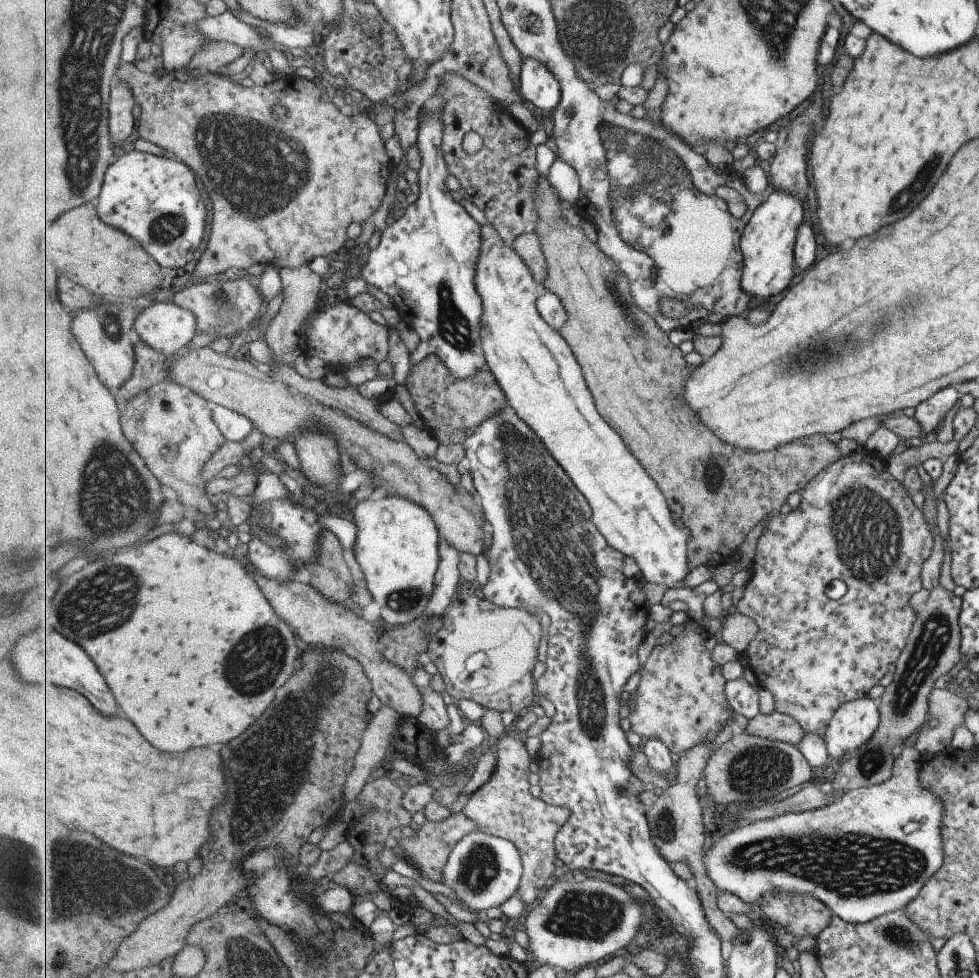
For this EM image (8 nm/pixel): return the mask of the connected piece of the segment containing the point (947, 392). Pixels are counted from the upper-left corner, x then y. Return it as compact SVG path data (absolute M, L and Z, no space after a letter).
M945 387L916 406L912 417L921 428L921 440L933 437L942 424L943 416L957 404L960 396L955 389Z

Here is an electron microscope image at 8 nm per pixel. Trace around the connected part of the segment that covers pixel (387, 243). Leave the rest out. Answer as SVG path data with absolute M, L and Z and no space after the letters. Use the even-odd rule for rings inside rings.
M440 93L440 96L433 95L419 109L416 145L421 150L423 158L418 172L418 199L417 202L409 204L402 217L394 221L391 226L386 226L380 243L367 256L363 266L363 279L390 296L403 320L411 323L419 334L419 346L410 354L413 367L423 362L429 355L437 355L457 378L465 380L479 374L479 370L489 368L481 340L483 298L475 286L477 262L483 246L481 238L483 228L459 202L451 198L448 192L451 190L445 187L445 180L450 174L441 150L445 134L443 108L447 104L446 98L447 94L443 93Z

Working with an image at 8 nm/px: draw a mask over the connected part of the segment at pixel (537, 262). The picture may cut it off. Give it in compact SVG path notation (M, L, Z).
M536 232L521 234L517 238L514 247L518 251L519 256L525 260L527 266L529 266L529 270L534 274L535 282L542 289L543 282L549 278L549 270L540 235Z

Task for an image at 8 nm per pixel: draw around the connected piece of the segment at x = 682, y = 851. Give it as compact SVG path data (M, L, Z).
M701 742L693 748L684 750L680 754L677 764L681 768L681 776L677 782L662 791L660 796L656 798L654 804L647 808L647 820L651 825L651 834L653 842L657 844L657 848L661 850L661 854L667 858L667 862L684 863L691 872L692 883L699 892L701 898L701 906L705 910L705 918L709 925L721 938L721 942L725 942L728 947L730 942L737 940L740 930L730 921L727 915L722 913L716 905L716 886L708 878L705 860L703 860L705 847L705 838L710 840L709 835L705 832L705 824L703 824L703 808L699 804L699 796L697 795L697 784L704 776L704 770L708 765L709 759L716 751L713 748L713 742Z

